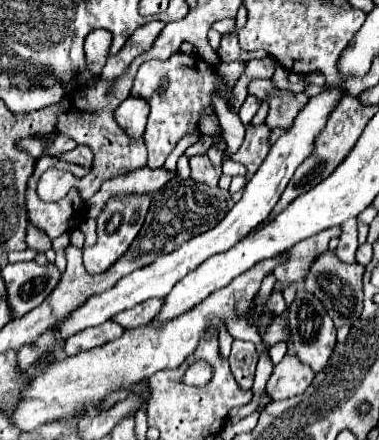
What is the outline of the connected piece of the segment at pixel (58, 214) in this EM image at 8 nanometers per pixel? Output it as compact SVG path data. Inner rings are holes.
M43 156L35 166L35 170L28 179L26 189L26 207L28 207L28 219L36 225L40 225L50 239L60 237L62 233L74 229L78 223L86 219L84 213L84 201L80 199L80 193L72 189L64 199L56 203L44 203L36 195L37 183L44 171L54 166L58 167L60 161L55 157Z

